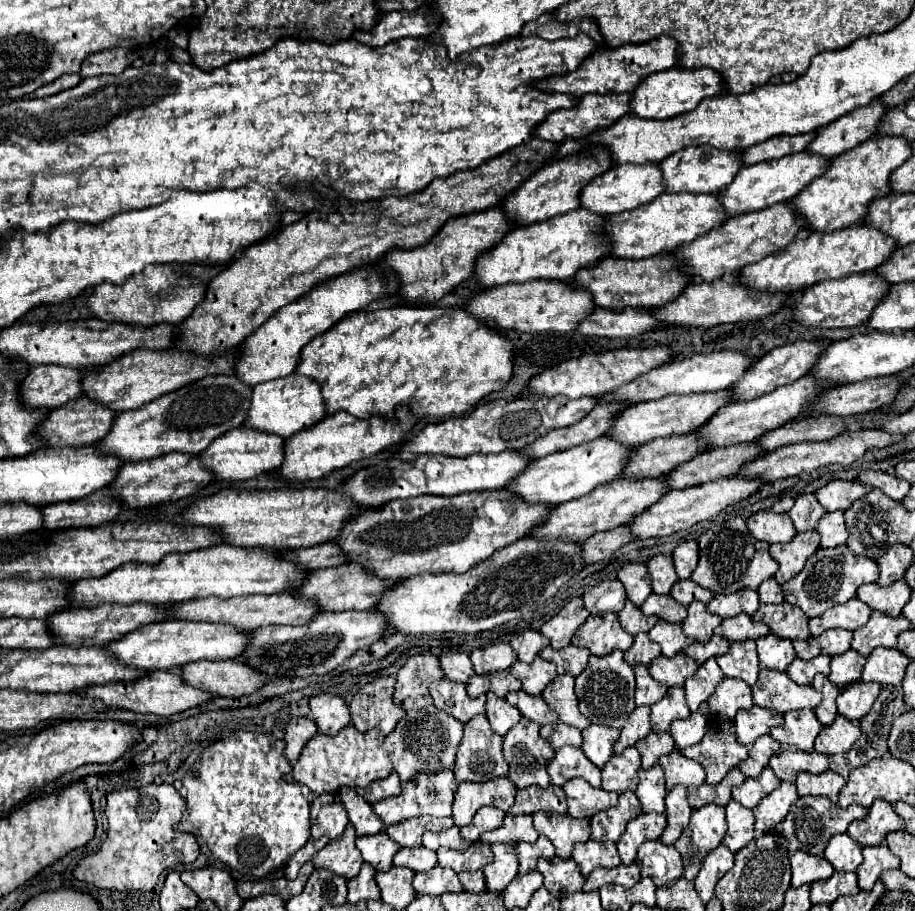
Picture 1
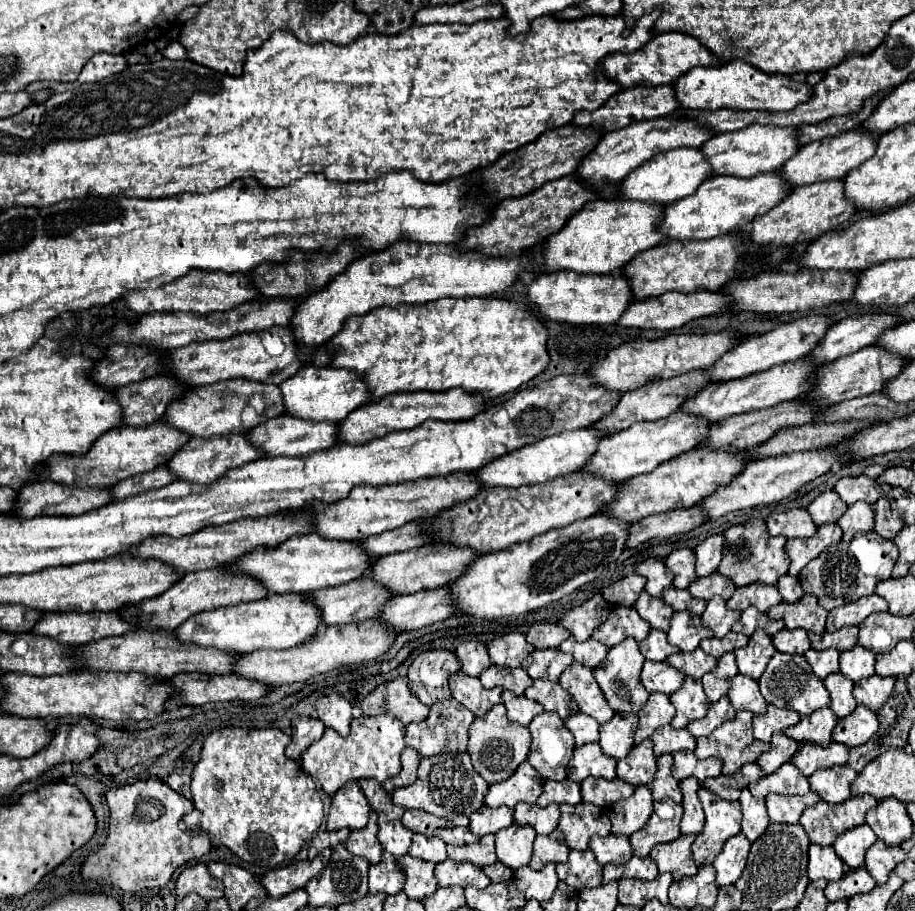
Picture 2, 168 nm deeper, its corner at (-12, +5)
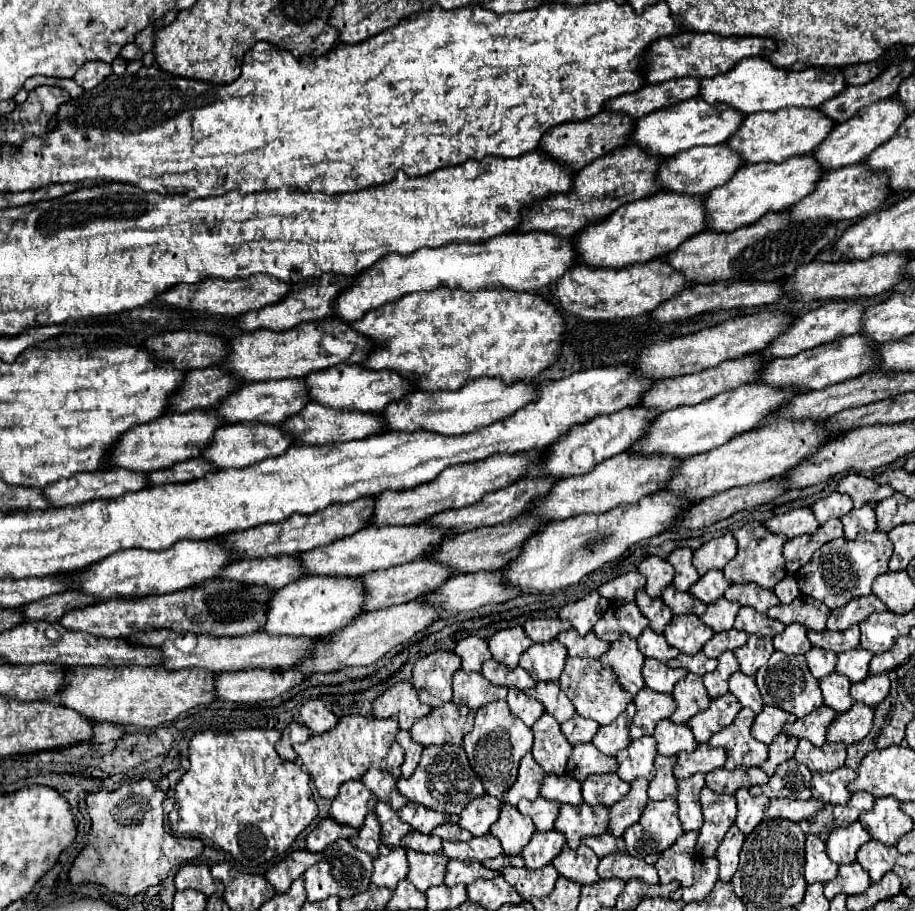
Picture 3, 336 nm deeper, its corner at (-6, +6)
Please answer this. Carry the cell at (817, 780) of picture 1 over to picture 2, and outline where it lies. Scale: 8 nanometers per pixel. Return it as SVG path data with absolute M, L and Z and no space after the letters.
M847 765L833 769L819 769L809 777L811 791L815 791L827 803L843 803L851 797L849 785L857 777L857 771Z

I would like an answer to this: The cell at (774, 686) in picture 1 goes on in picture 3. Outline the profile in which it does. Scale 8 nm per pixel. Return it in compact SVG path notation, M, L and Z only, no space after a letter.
M775 652L771 656L771 660L767 662L767 666L757 670L755 678L757 678L757 686L761 690L765 704L779 706L781 710L791 712L797 718L807 716L811 710L815 710L823 704L819 682L811 676L807 662L805 662L805 656L787 656L783 652Z

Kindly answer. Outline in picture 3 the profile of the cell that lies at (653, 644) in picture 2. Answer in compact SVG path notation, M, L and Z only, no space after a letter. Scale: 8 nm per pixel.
M645 628L643 634L637 638L637 644L639 644L639 650L643 652L645 658L655 658L659 662L669 662L671 658L675 658L679 654L677 648L669 646L665 636L663 634L657 634L653 632L651 628Z

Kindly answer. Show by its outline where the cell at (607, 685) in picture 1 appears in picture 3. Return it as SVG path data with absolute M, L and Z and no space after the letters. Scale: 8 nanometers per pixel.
M623 634L617 642L613 642L611 650L607 654L603 654L601 660L603 660L603 664L613 666L613 670L619 678L619 684L633 696L641 688L645 688L645 682L641 676L645 656L639 652L637 642L631 636Z

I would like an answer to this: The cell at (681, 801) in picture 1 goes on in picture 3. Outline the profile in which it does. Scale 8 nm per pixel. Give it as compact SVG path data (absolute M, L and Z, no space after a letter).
M695 774L687 780L679 780L677 806L679 806L679 820L685 832L699 830L703 826L701 806L699 806L699 792L703 786L705 786L705 774Z

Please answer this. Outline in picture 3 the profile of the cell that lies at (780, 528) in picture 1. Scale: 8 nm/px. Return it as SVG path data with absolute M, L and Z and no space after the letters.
M795 508L787 514L773 516L771 520L765 522L767 530L773 534L785 534L787 538L795 538L801 534L811 534L819 528L811 508Z

